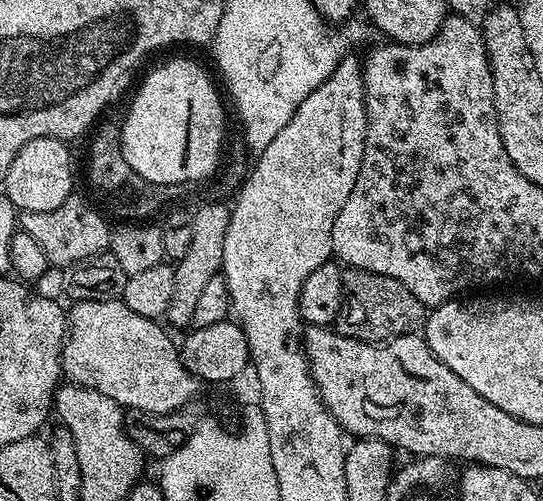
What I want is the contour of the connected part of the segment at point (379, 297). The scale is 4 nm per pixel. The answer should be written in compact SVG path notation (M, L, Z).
M346 268L342 272L343 303L341 316L335 322L337 332L344 337L354 337L360 341L390 341L392 337L402 337L408 333L420 334L425 327L427 307L395 279L379 275L375 271Z

